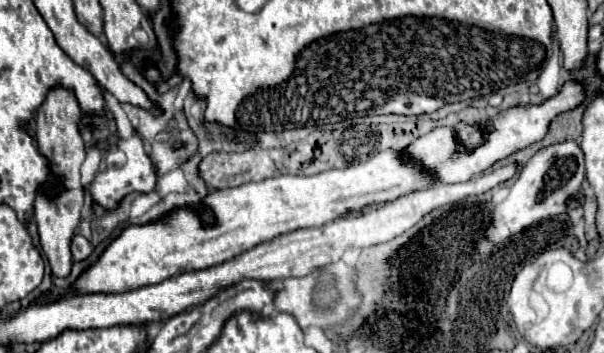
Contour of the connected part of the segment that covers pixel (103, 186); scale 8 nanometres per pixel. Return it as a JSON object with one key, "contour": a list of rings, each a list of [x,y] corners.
{"contour":[[[133,135],[131,139],[119,139],[117,147],[127,155],[127,163],[123,167],[109,167],[109,165],[101,165],[99,173],[95,175],[95,179],[91,181],[89,185],[89,193],[93,197],[93,201],[103,207],[103,209],[113,209],[117,207],[117,201],[127,195],[127,193],[149,193],[155,189],[155,181],[157,181],[157,175],[155,175],[155,167],[151,163],[151,157],[147,153],[147,147],[145,147],[145,141],[139,137],[139,135]]]}

